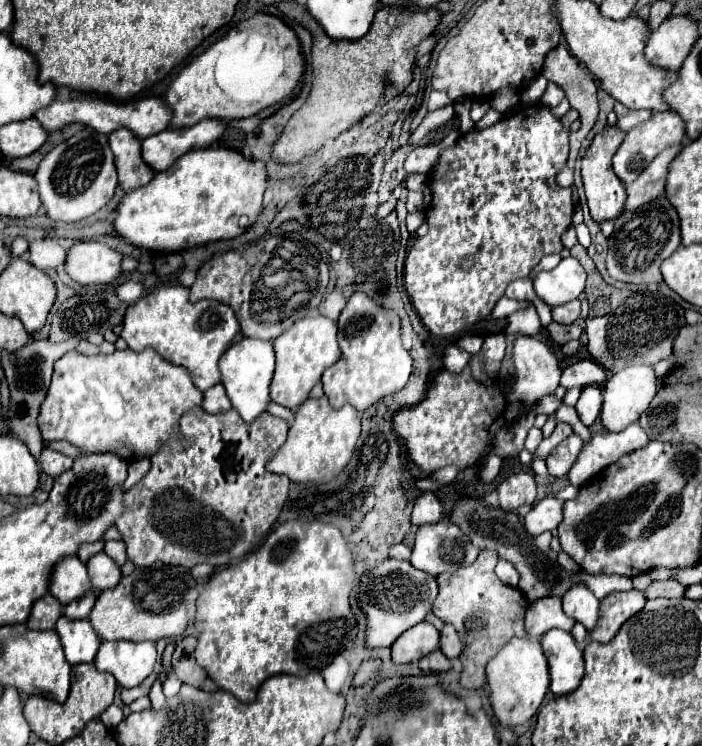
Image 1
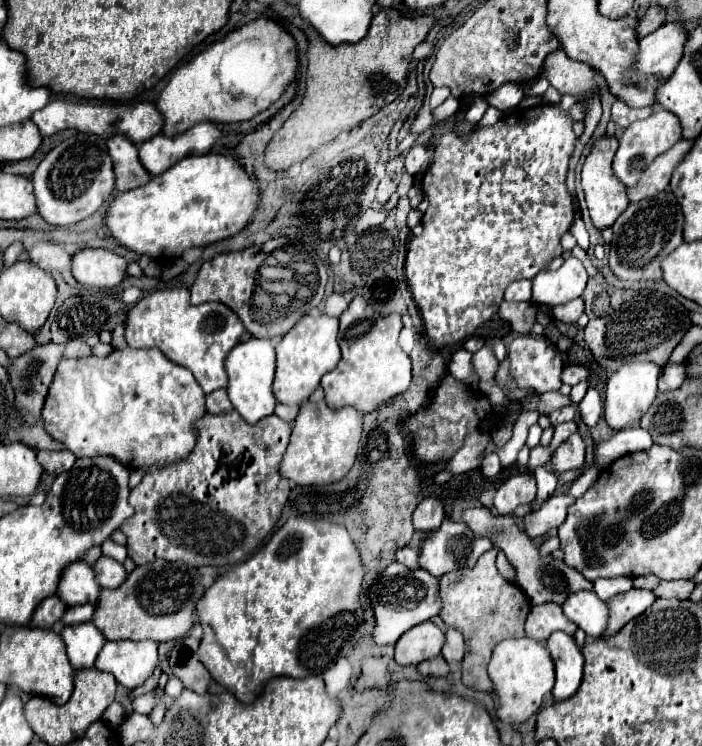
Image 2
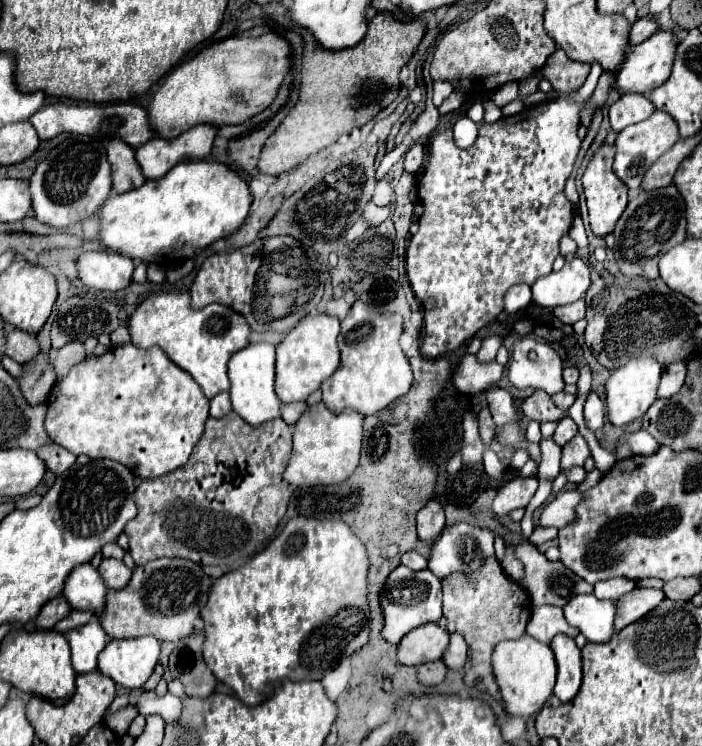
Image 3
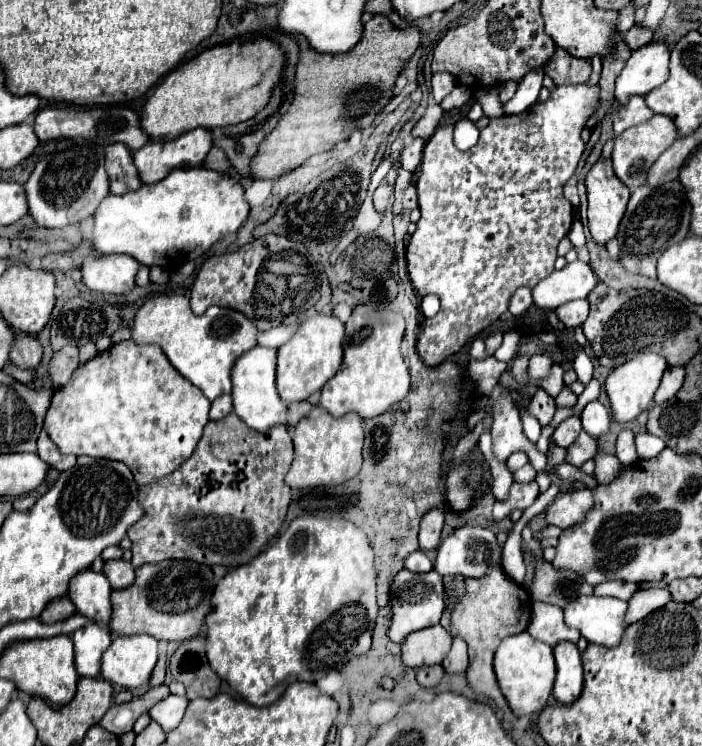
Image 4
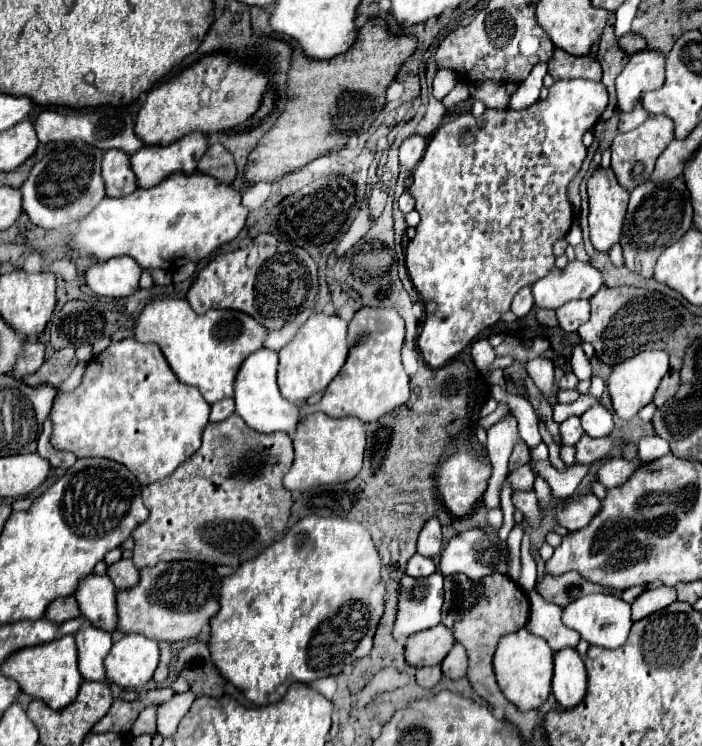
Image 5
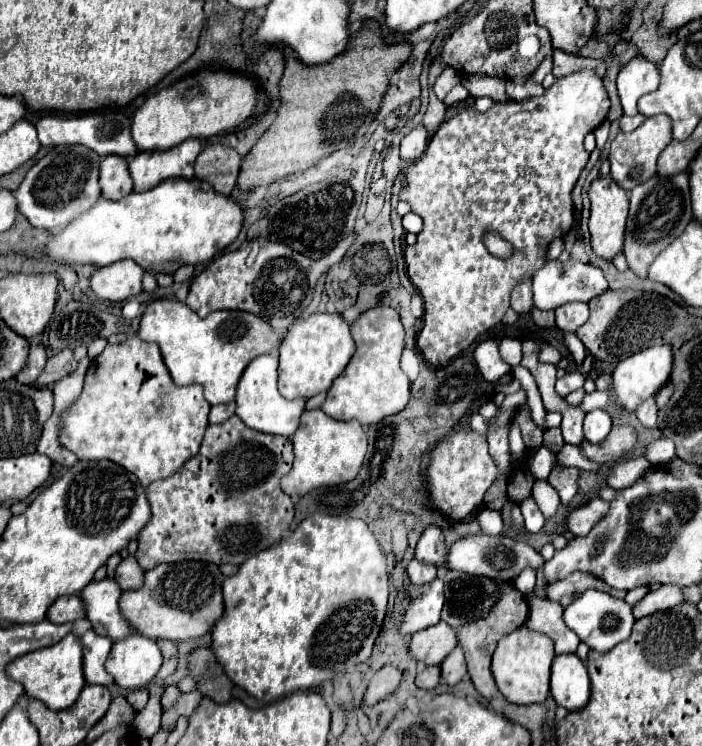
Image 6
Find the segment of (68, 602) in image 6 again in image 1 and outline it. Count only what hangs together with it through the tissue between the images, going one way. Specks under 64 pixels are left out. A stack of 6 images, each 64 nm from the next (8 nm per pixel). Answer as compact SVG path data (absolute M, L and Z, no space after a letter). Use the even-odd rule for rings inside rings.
M44 596L44 600L36 600L32 606L32 616L28 618L26 626L30 630L52 630L58 618L62 616L62 604L52 596Z

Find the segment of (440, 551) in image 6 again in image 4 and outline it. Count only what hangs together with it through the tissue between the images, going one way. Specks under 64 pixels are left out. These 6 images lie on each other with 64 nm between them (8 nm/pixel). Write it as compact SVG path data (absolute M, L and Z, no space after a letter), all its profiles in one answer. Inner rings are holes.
M430 510L420 522L420 550L436 550L440 546L440 532L444 526L444 514L440 510Z

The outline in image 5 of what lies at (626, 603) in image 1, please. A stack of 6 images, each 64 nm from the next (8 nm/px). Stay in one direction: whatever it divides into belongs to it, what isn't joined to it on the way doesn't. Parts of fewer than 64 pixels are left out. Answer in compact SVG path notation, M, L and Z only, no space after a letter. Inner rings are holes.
M660 586L654 590L644 590L634 602L632 602L632 620L642 620L648 614L662 610L676 602L676 588L670 586Z

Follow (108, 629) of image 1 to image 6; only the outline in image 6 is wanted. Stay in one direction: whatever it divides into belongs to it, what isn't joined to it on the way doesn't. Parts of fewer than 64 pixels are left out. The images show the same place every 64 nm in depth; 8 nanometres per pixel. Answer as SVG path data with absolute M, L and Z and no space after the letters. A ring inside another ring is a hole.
M160 564L154 570L146 572L144 586L140 590L124 592L120 608L124 608L124 616L128 616L128 622L148 638L166 638L172 642L200 638L224 616L222 582L224 574L216 564Z

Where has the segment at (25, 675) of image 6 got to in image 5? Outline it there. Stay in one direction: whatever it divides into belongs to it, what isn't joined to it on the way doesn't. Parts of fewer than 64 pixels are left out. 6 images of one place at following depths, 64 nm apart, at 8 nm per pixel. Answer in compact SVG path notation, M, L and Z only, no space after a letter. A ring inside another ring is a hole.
M72 634L48 642L48 644L40 644L40 646L32 646L32 648L22 648L20 652L14 652L4 664L2 664L2 674L16 680L22 688L22 692L26 692L32 698L44 700L52 710L62 710L68 704L72 704L78 696L78 690L82 686L82 674L78 670L78 652L76 652L76 640Z

